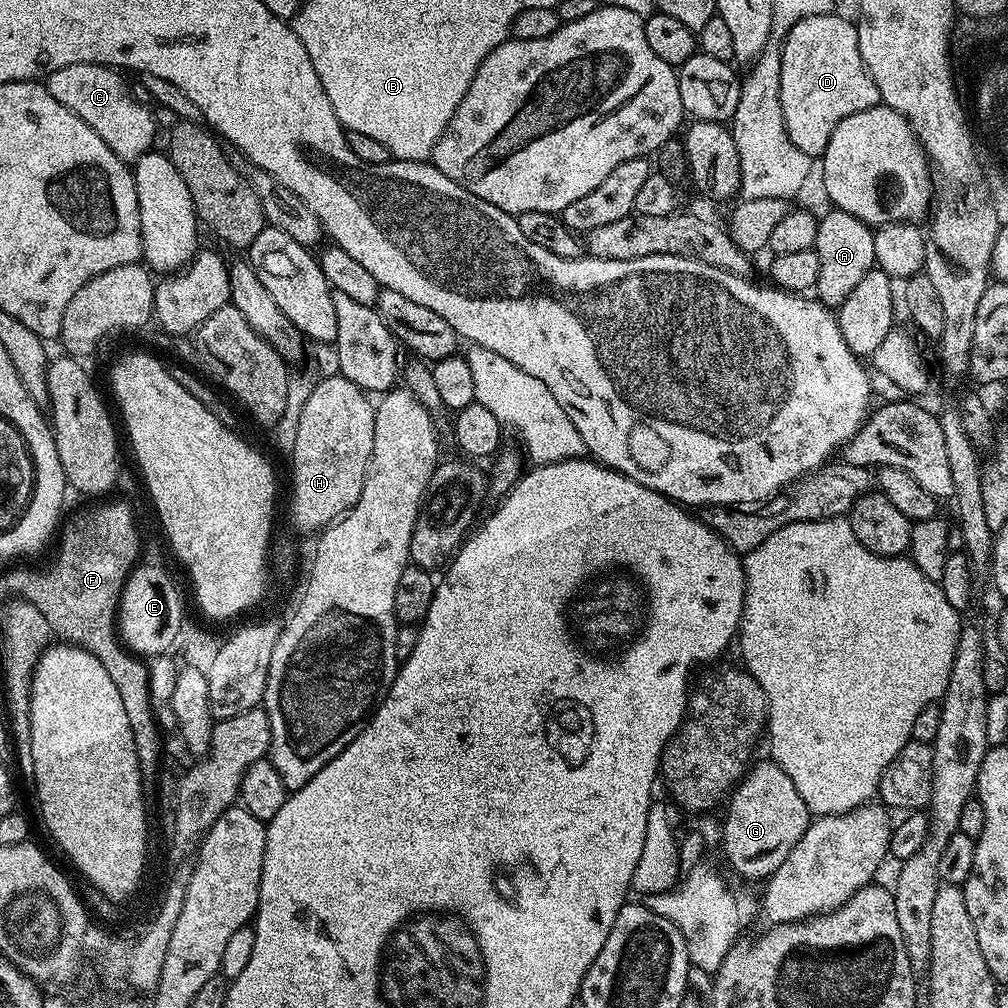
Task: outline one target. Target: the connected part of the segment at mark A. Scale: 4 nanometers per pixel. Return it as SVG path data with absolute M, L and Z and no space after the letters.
M828 210L819 217L814 251L818 254L820 265L814 296L821 304L839 306L850 294L850 290L854 290L854 286L858 286L858 282L862 282L862 278L873 271L876 255L872 233L873 229L854 218L854 214Z

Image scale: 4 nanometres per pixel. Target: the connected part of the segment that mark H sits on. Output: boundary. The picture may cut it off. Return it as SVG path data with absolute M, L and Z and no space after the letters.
M328 374L320 379L324 380L317 379L312 385L310 398L306 398L306 402L302 406L302 414L298 418L298 430L292 434L290 441L290 447L292 447L292 520L302 531L313 532L313 534L319 533L330 524L335 524L344 513L350 511L358 502L364 489L364 475L368 469L370 454L374 450L374 418L376 417L373 401L368 401L371 400L369 393L359 388L357 384L339 374Z

